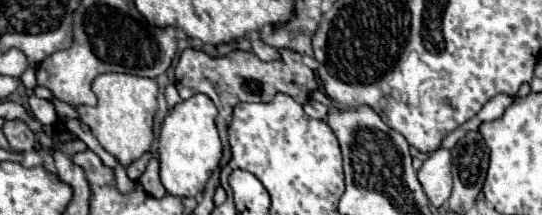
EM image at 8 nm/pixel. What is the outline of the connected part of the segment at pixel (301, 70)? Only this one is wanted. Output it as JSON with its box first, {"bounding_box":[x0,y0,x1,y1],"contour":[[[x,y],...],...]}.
{"bounding_box":[175,49,317,169],"contour":[[[185,49],[181,53],[179,63],[175,67],[175,77],[177,77],[175,87],[181,95],[181,99],[187,99],[189,95],[195,95],[195,93],[203,93],[219,109],[217,127],[219,127],[219,135],[221,135],[221,143],[223,143],[223,161],[221,161],[219,169],[231,157],[231,149],[227,143],[227,127],[231,123],[231,113],[237,103],[241,103],[241,101],[269,103],[269,101],[273,101],[273,97],[277,93],[285,93],[303,105],[311,99],[311,93],[317,89],[315,75],[301,61],[299,53],[293,53],[289,49],[281,49],[281,57],[283,57],[281,61],[265,63],[255,53],[247,53],[247,51],[233,51],[221,59],[211,59],[203,51],[195,51],[195,49]]]}

